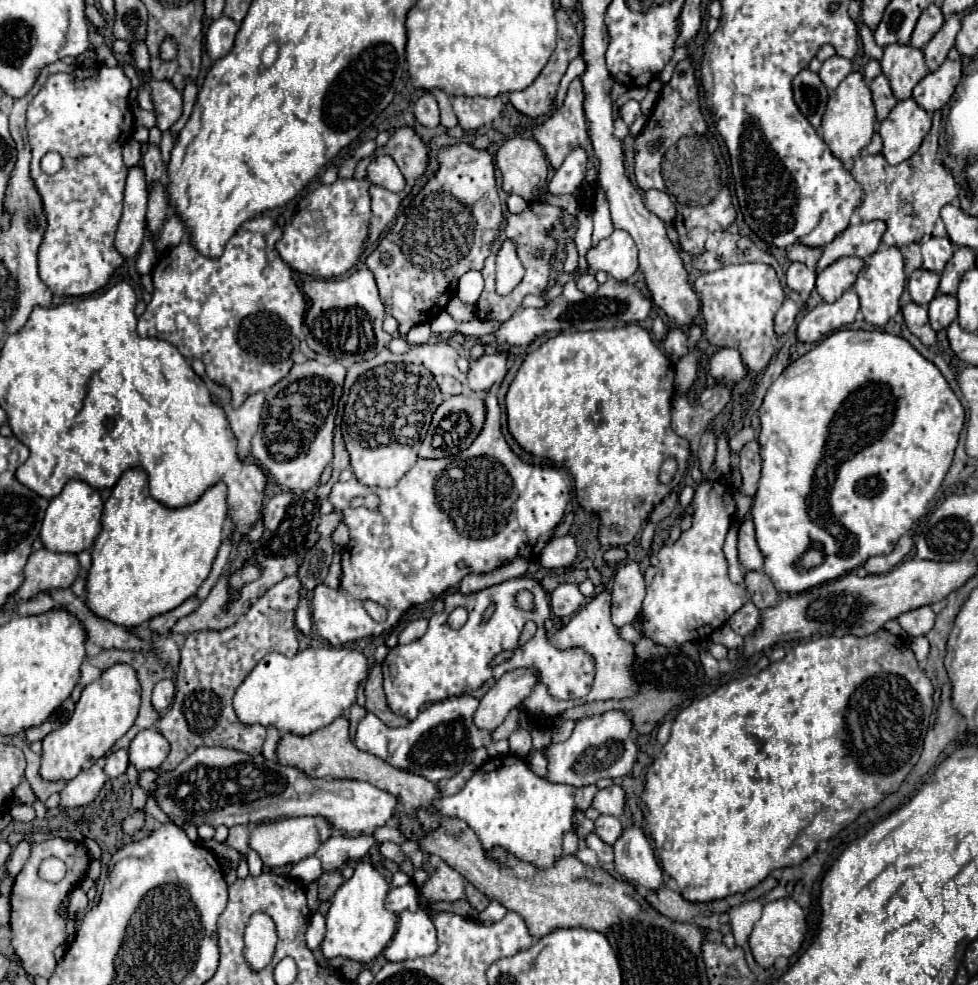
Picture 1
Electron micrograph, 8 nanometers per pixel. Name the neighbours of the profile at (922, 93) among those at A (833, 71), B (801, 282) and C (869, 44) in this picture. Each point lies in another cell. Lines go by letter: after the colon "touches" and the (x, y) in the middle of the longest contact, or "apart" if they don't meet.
A: apart
B: apart
C: apart

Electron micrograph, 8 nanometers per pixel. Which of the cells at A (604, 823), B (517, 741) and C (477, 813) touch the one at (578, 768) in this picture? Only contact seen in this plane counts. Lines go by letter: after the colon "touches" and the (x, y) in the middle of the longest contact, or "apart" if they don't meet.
A: apart
B: touches (531, 741)
C: touches (561, 783)

